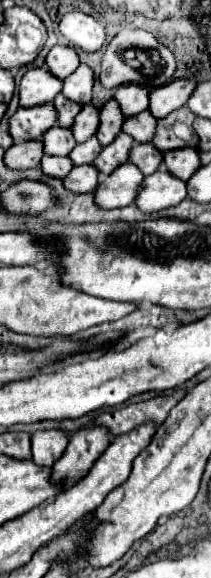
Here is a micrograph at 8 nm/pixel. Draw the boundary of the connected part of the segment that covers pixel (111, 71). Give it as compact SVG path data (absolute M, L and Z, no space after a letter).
M123 28L105 48L101 58L99 82L105 88L119 88L123 84L141 84L149 90L167 84L175 72L175 58L167 46L163 46L153 34L147 30L131 30Z

